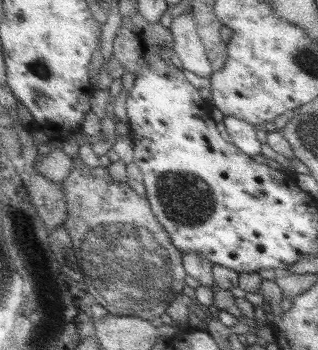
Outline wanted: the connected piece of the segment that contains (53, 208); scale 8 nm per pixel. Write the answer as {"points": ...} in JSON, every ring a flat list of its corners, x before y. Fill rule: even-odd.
{"points":[[34,172,25,176,28,202,48,230,62,226,66,218,61,186,49,183,45,177]]}

